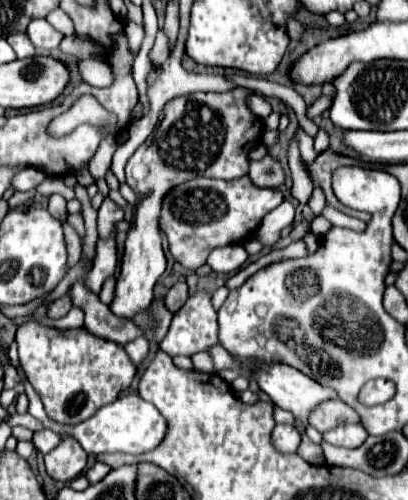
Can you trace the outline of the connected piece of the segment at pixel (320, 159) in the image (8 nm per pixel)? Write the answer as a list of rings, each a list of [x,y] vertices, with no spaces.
[[[326,149],[326,151],[322,151],[322,153],[320,153],[310,165],[306,165],[306,167],[308,167],[308,175],[310,175],[312,183],[314,183],[316,187],[320,187],[322,193],[326,195],[326,203],[328,203],[328,205],[332,205],[334,209],[338,209],[338,211],[342,211],[342,213],[346,213],[346,215],[352,215],[352,217],[356,217],[356,219],[370,221],[370,215],[368,215],[368,213],[360,213],[360,211],[348,209],[348,207],[344,207],[344,205],[332,195],[332,191],[330,191],[332,173],[334,173],[338,167],[342,167],[342,165],[354,165],[354,159],[352,159],[352,157],[346,157],[346,155],[338,155],[338,153],[334,153],[332,149]]]

